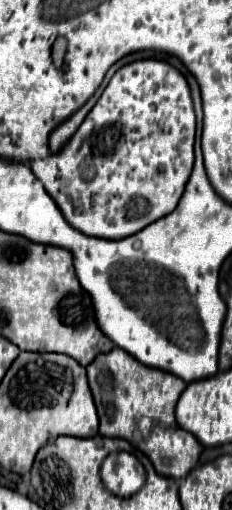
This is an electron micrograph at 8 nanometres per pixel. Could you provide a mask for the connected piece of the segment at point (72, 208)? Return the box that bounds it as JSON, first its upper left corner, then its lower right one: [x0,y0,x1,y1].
[28,60,196,240]

